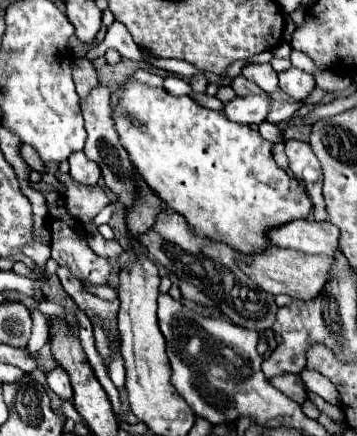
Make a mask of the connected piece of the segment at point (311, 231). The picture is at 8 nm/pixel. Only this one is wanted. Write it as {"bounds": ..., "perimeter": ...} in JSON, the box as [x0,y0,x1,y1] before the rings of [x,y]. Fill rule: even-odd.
{"bounds":[265,220,339,254],"perimeter":[[[293,220],[265,232],[267,240],[279,248],[291,248],[305,254],[327,254],[337,248],[339,230],[331,222]]]}

